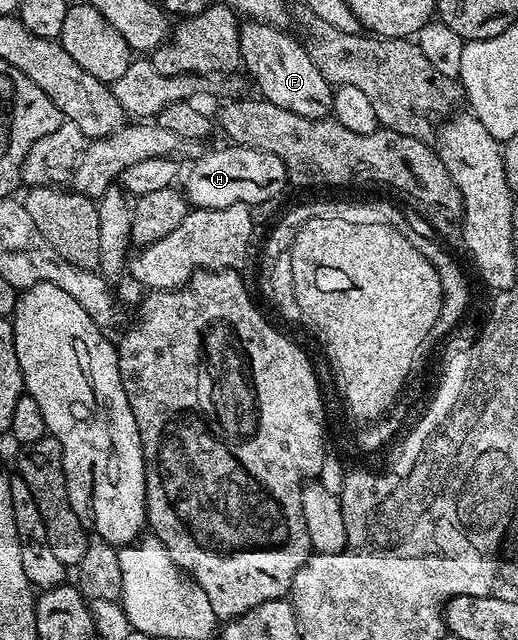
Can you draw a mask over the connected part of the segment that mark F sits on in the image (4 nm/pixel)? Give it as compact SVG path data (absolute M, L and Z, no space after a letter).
M243 21L238 35L244 70L258 81L257 93L266 101L276 104L276 108L288 108L288 112L296 112L296 116L331 117L335 87L322 75L320 68L316 68L309 49L286 32L267 22Z

